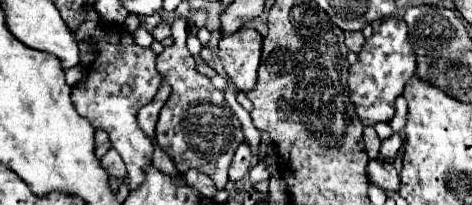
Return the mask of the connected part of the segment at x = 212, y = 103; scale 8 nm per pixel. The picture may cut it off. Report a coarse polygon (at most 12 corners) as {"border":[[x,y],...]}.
{"border":[[184,17],[158,55],[172,95],[156,137],[180,173],[218,189],[244,135],[186,47]]}

